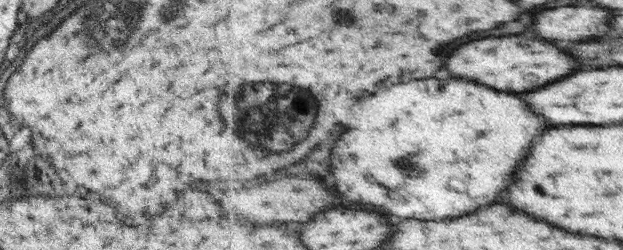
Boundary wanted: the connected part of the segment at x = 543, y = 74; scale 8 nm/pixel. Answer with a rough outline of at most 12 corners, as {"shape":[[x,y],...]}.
{"shape":[[526,36],[476,40],[446,60],[456,78],[526,92],[576,60]]}

